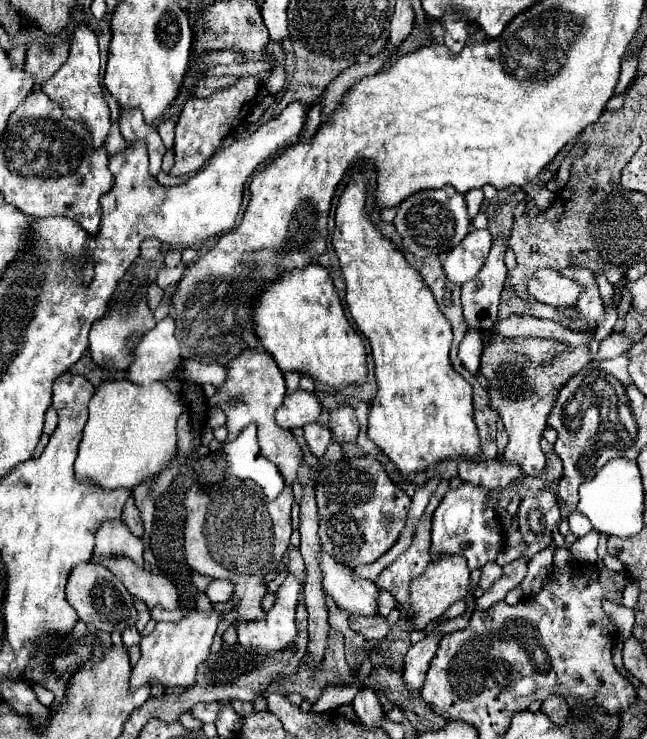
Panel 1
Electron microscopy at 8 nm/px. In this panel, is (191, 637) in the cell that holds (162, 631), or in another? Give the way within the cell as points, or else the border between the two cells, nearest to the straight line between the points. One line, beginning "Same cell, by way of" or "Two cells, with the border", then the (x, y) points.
Same cell, by way of (177, 632)

